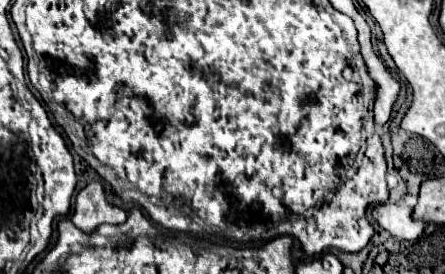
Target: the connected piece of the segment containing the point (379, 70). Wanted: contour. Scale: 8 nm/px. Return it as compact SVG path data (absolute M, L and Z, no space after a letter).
M367 46L367 48L361 48L361 54L363 54L363 60L369 68L369 74L371 78L377 82L377 100L375 100L375 122L379 126L385 126L389 120L391 120L391 114L393 114L393 106L397 102L397 96L399 96L399 82L387 72L385 64L375 56L373 52L373 46Z

